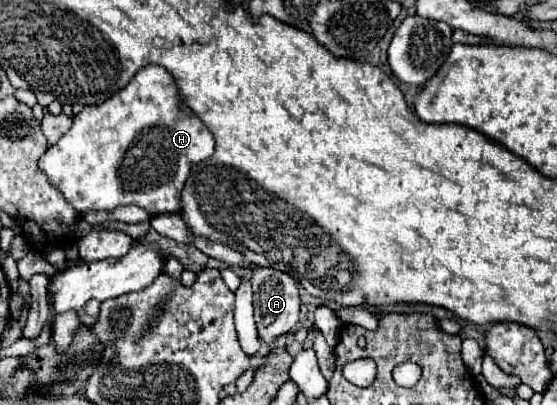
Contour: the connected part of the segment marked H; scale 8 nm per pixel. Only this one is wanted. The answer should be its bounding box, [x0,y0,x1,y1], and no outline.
[39,65,213,217]

